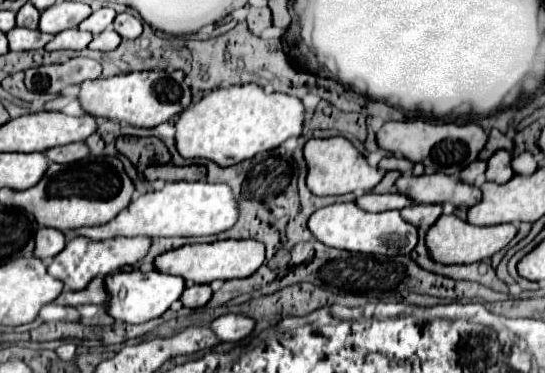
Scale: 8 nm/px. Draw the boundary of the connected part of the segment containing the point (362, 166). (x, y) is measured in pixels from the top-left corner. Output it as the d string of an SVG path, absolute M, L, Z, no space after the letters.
M344 137L310 139L304 145L304 159L308 167L306 185L314 195L344 195L344 193L368 193L380 179L382 171L370 167L366 159Z

